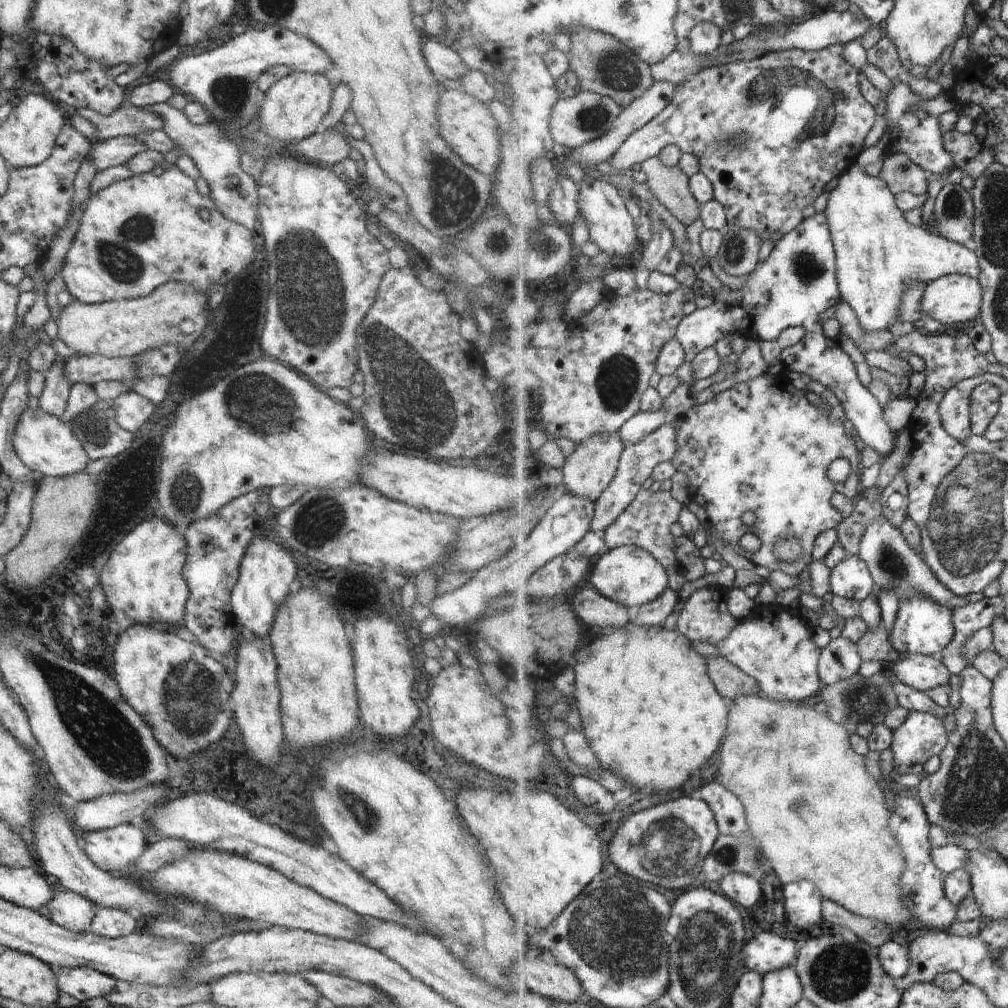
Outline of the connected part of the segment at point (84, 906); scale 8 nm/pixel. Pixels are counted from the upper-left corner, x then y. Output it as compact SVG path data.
M60 889L47 907L52 922L70 932L82 934L89 930L96 906L81 894Z

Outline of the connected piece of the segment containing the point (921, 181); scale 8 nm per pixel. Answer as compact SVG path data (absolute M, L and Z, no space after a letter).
M904 152L885 158L879 176L889 183L894 194L897 195L900 192L913 192L920 196L928 195L930 192L930 184L928 183L930 174Z

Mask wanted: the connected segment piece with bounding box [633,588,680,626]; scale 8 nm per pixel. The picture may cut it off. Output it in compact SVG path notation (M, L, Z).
M668 588L658 600L641 606L633 622L636 626L665 626L666 620L674 614L678 604L680 604L680 594Z

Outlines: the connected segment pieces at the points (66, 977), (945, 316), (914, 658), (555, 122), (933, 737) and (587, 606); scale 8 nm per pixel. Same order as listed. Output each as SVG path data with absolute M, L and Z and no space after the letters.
M87 966L59 968L54 970L54 974L59 992L66 992L66 994L70 994L80 1002L92 998L104 998L118 984L115 978L106 976L106 974L102 974L98 970L92 970Z
M946 275L927 285L922 310L941 324L964 324L979 320L985 288L978 278Z
M920 653L901 654L893 672L904 684L924 692L950 684L953 674L942 658Z
M583 91L581 95L560 99L551 116L551 131L556 144L572 149L582 148L592 141L604 138L622 114L623 107L609 96Z
M915 712L895 730L892 751L900 775L920 774L933 756L941 756L949 743L944 715Z
M591 583L575 592L572 604L578 616L592 626L615 630L632 620L627 606L608 598Z

